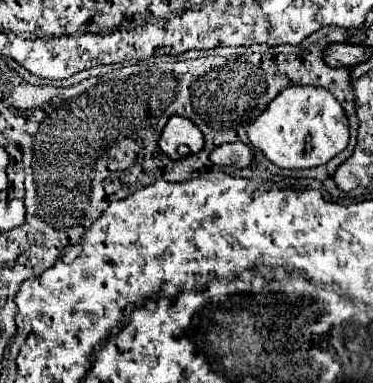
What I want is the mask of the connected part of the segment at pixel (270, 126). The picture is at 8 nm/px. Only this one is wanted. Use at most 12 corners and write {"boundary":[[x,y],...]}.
{"boundary":[[287,87],[247,127],[281,169],[325,165],[349,121],[323,87]]}

